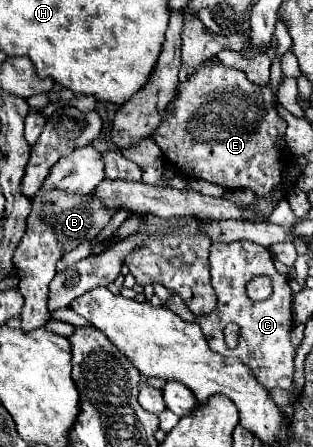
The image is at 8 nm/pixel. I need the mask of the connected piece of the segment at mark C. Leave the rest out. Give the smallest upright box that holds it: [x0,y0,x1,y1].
[164,241,294,389]

